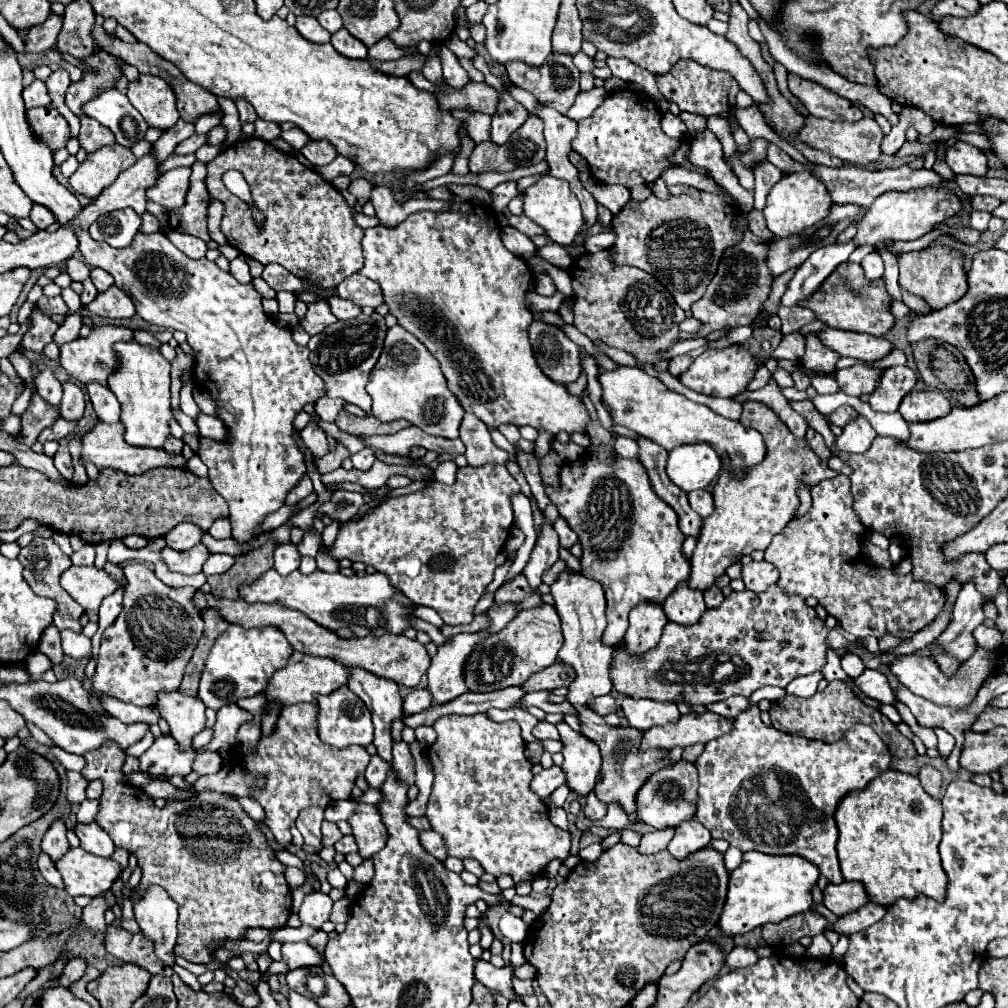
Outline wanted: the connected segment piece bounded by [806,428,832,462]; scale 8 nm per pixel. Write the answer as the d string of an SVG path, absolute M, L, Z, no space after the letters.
M808 428L808 432L806 432L806 438L808 438L808 444L812 446L812 450L824 460L824 462L828 462L828 458L832 456L832 452L828 450L828 446L826 446L826 442L824 442L824 438L816 432L816 430L812 430L812 428Z

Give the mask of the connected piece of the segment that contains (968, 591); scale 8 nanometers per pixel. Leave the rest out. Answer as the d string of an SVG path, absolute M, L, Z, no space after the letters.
M968 580L956 598L952 624L948 624L948 628L942 632L940 638L932 642L932 646L928 644L916 654L932 654L934 646L942 646L944 650L948 650L948 654L956 654L956 658L968 660L976 650L976 640L972 636L972 630L984 622L982 608L986 602L988 600L984 598L984 594L978 592L972 580Z

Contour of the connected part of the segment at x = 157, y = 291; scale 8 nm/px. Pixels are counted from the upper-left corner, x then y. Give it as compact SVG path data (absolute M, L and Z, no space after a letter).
M76 228L74 232L78 238L78 250L82 252L86 264L110 272L114 276L114 284L132 298L136 312L146 322L186 332L188 344L196 354L192 378L216 400L216 418L224 422L228 432L224 440L200 438L196 454L208 466L208 478L214 490L230 506L232 538L240 544L252 544L264 532L260 530L264 518L284 506L286 494L306 474L304 448L294 440L294 418L306 404L314 404L318 398L326 396L326 384L312 370L308 348L298 346L292 340L290 328L278 326L276 320L262 310L262 296L252 284L240 284L230 272L220 270L206 258L186 258L186 254L172 246L162 232L138 232L132 244L120 250L108 246L106 242L92 240L82 228Z

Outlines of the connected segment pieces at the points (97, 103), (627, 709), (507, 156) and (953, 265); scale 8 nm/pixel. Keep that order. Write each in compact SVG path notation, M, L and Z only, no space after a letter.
M116 88L104 90L102 94L82 104L82 114L110 128L116 136L116 142L128 148L134 142L142 140L148 130L148 124L144 122L144 118L140 118L140 114L132 110L132 104L128 102L126 94L118 92Z
M624 698L620 708L622 708L628 724L638 730L648 730L652 726L678 722L678 718L680 718L678 706L672 702L652 702L646 698L642 698L642 700Z
M528 112L528 122L524 122L506 146L496 146L494 142L482 142L474 148L470 156L470 172L486 172L486 170L514 170L518 166L532 166L544 160L546 156L546 140L544 140L544 124L536 116L536 112Z
M934 246L928 250L920 250L920 252L906 252L906 254L898 256L898 264L900 264L900 284L908 292L924 298L934 310L940 310L948 304L960 300L968 290L966 272L962 270L964 258L960 258L960 254L956 254L956 250L950 250L944 246Z

